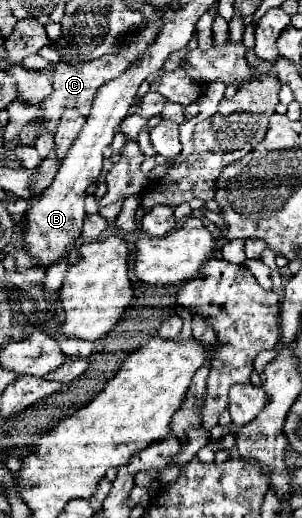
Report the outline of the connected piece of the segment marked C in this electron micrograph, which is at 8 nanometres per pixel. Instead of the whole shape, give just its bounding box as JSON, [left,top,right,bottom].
[35,43,131,135]

